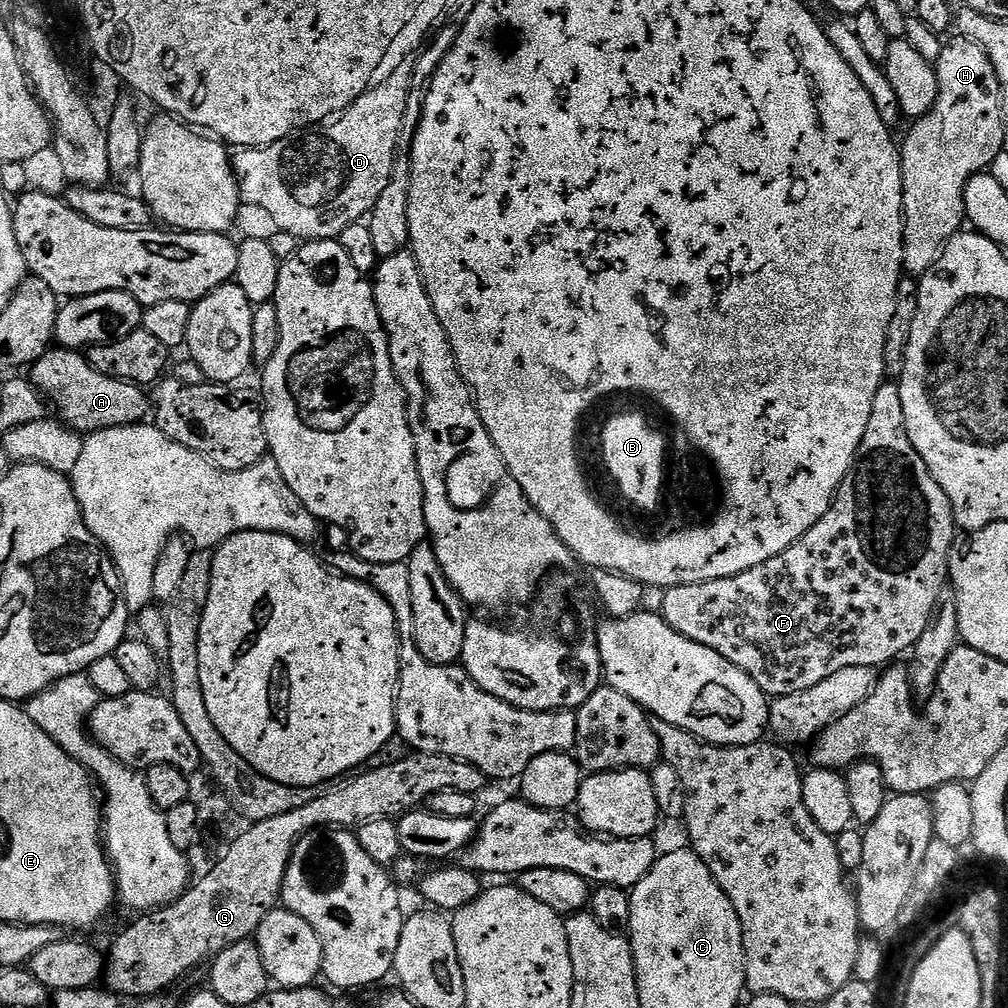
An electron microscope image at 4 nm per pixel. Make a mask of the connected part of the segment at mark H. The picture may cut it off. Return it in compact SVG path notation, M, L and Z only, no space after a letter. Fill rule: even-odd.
M956 38L956 41L945 43L942 54L936 59L936 77L938 78L938 98L934 106L919 120L911 125L912 129L904 136L904 144L899 145L900 165L902 166L902 206L904 207L904 272L913 278L919 278L938 262L942 250L956 237L956 233L965 227L966 217L964 215L964 195L966 194L966 182L974 178L979 172L989 171L998 158L1000 152L1005 151L1006 133L1002 130L1002 102L1000 101L1000 87L998 86L998 74L982 46L975 44L973 40Z

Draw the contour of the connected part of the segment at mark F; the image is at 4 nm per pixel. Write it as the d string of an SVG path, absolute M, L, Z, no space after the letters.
M896 382L881 384L878 394L874 394L874 406L870 406L870 422L866 422L866 434L856 451L852 468L840 484L836 499L832 501L830 510L811 530L794 546L782 550L774 558L746 570L742 574L734 574L730 578L718 578L710 582L694 582L686 586L674 586L664 593L664 601L660 607L665 622L678 634L698 642L702 646L710 646L722 658L734 662L764 692L765 696L775 698L786 694L798 694L798 690L810 690L810 686L818 686L830 674L838 674L838 670L846 670L850 666L866 666L867 668L883 669L891 665L895 656L907 653L916 647L918 638L922 638L922 630L930 622L932 612L942 599L940 591L946 588L948 580L948 555L952 545L957 543L958 529L956 519L952 517L952 507L938 482L930 474L926 462L914 450L910 442L910 434L906 430L906 414L902 410L902 394L900 385Z

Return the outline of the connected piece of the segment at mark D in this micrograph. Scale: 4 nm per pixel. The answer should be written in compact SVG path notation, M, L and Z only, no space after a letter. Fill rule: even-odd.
M401 68L394 70L394 74L390 74L390 78L386 78L386 82L377 84L375 88L371 88L366 94L362 94L362 98L355 100L347 110L341 112L331 122L325 123L323 126L313 126L307 130L301 130L265 148L246 148L237 151L232 156L232 168L236 171L237 182L240 183L241 201L247 207L249 204L252 208L261 208L276 223L275 227L279 231L285 232L286 234L294 234L302 242L310 240L334 240L339 238L342 230L346 230L346 226L361 223L371 213L374 202L378 202L382 190L386 190L386 182L390 182L392 171L396 165L396 149L400 147L400 132L404 129L402 126L402 118L406 114L408 98L412 91L411 75Z

